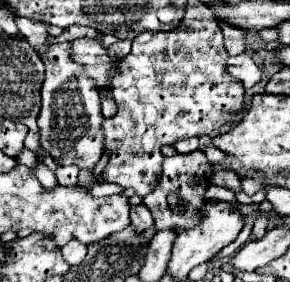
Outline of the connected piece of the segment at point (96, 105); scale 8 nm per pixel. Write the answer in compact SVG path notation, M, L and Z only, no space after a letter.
M68 43L50 45L42 55L46 65L46 79L42 85L42 111L38 115L42 147L60 165L76 165L80 171L92 171L104 153L100 93L92 79L84 75L84 69L70 61Z

